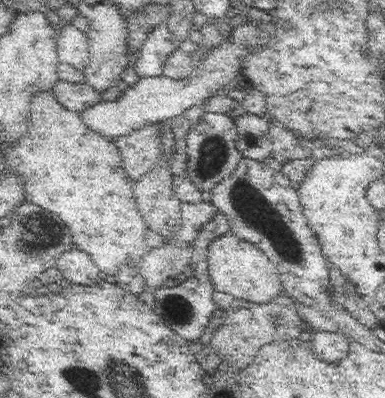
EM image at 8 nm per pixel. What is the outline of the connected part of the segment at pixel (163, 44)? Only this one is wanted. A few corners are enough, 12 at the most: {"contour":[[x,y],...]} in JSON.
{"contour":[[164,23],[145,38],[130,66],[162,76],[172,40]]}

